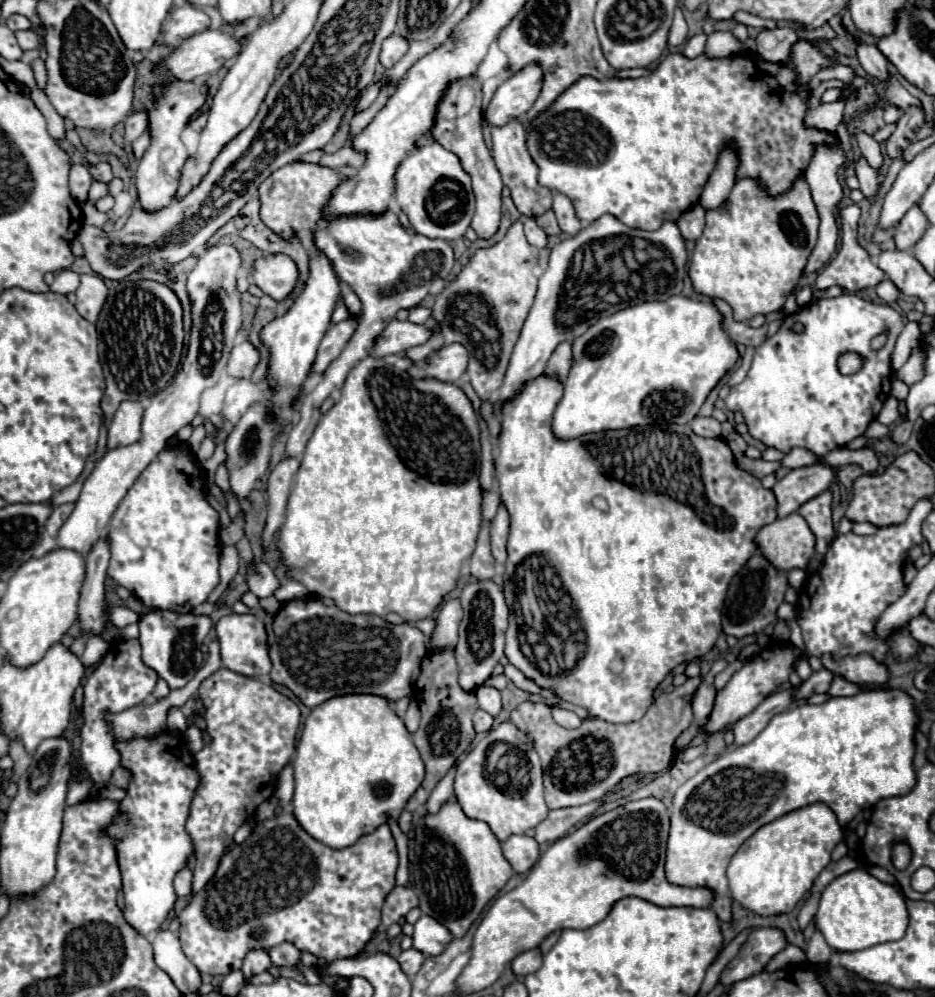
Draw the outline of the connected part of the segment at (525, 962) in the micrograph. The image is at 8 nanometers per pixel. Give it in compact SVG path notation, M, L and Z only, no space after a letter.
M531 948L519 956L513 958L511 962L511 968L517 976L527 976L531 972L535 972L537 968L541 968L541 960L543 960L543 954L539 948Z

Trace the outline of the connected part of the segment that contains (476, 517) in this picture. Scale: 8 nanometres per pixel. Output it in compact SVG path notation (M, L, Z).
M373 356L359 360L351 368L341 388L341 398L333 404L329 412L323 414L319 426L315 428L311 440L307 442L305 454L301 458L301 466L295 474L295 486L287 500L287 514L277 540L277 550L281 554L281 564L285 566L287 580L297 580L305 584L307 590L319 598L331 598L335 606L339 606L347 614L377 614L383 618L389 612L397 612L399 616L411 622L433 616L441 600L455 588L461 564L469 560L469 556L475 550L475 542L481 526L479 468L481 468L479 424L469 398L459 390L459 386L439 382L433 378L413 380L407 376L405 370L389 364L387 360L377 360Z

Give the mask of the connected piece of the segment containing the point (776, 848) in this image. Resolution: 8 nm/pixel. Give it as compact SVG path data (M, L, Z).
M825 804L789 812L789 816L781 816L781 820L761 826L745 844L741 844L727 866L731 898L759 916L789 914L809 892L819 872L831 862L831 852L841 840L843 830Z

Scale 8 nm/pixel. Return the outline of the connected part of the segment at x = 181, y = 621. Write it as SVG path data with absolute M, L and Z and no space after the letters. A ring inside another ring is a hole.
M153 610L139 620L139 642L143 650L143 662L153 668L159 678L163 678L171 690L183 688L195 672L203 666L201 642L211 630L209 616L195 614L177 614L169 610ZM195 652L195 654L193 654Z

